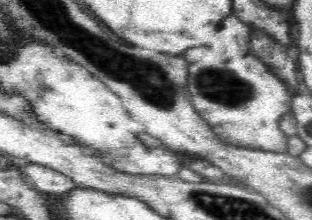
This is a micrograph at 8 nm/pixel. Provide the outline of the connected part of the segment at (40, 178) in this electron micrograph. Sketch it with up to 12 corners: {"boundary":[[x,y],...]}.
{"boundary":[[26,165],[33,187],[48,195],[70,193],[76,182],[45,165]]}

